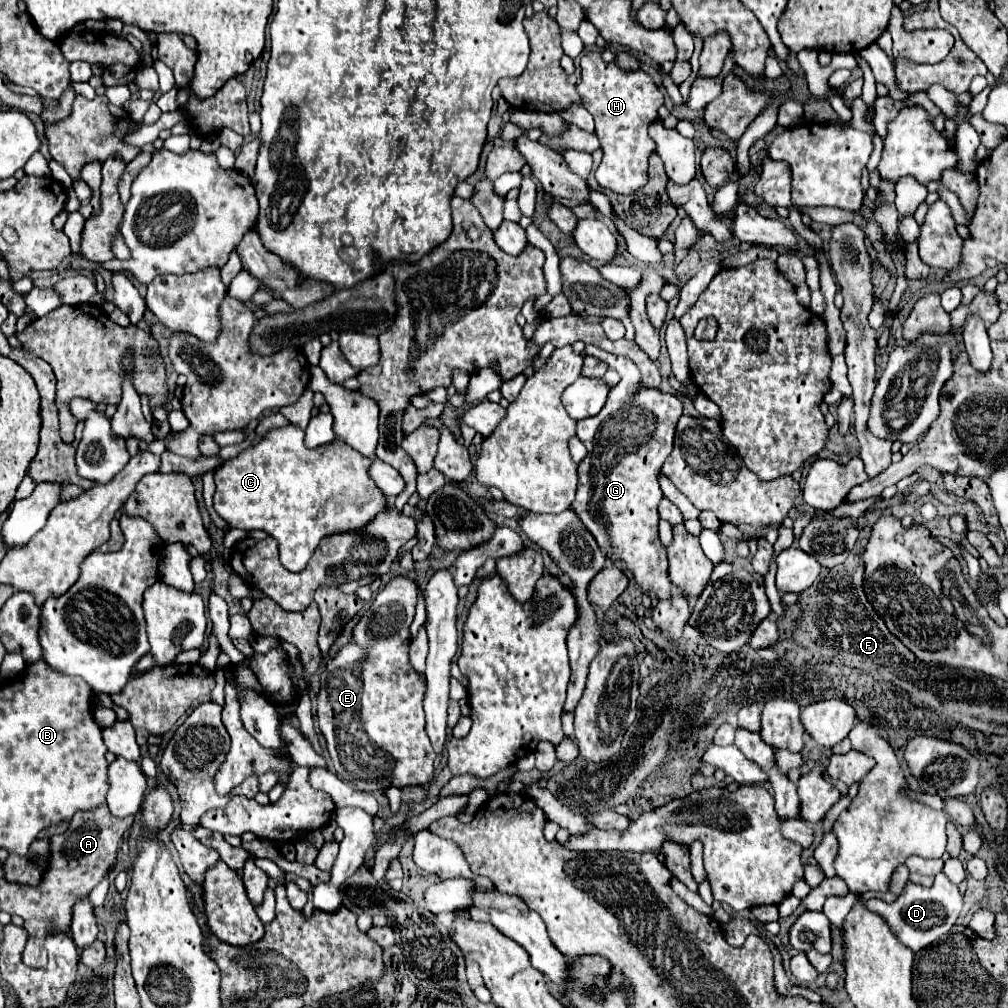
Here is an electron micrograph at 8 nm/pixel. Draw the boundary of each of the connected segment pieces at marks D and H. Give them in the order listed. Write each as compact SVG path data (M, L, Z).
M937 874L933 886L929 886L929 888L913 884L909 880L905 884L903 892L893 902L885 902L881 898L869 898L867 900L867 908L885 916L885 920L889 922L889 926L897 934L897 938L905 946L909 946L913 952L919 952L921 948L929 946L933 940L937 940L945 932L949 932L951 926L959 918L961 906L963 906L963 896L961 896L959 888L953 882L949 882L943 874Z
M587 52L581 56L581 82L575 90L595 118L595 134L603 150L603 160L595 172L597 182L619 194L633 194L645 186L649 156L655 152L655 142L647 130L663 104L659 86L643 70L623 72L615 62L605 62L599 52Z

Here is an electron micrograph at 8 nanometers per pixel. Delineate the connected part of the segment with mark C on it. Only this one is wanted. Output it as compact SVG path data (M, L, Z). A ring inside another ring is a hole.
M299 426L271 430L259 444L215 470L215 512L229 528L263 530L279 542L281 564L299 572L325 536L359 532L387 508L387 498L369 476L371 458L341 442L307 448Z

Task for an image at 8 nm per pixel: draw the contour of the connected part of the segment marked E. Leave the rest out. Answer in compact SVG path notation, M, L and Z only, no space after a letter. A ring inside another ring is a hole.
M395 576L377 594L369 610L363 614L361 622L353 630L353 640L339 650L339 654L327 662L321 674L321 692L317 696L317 718L319 728L329 740L329 754L335 772L341 780L347 780L363 792L387 790L389 786L407 788L423 786L433 778L435 752L431 748L429 736L425 732L425 678L419 676L409 666L409 624L415 616L415 606L419 598L419 588L415 580L407 576Z

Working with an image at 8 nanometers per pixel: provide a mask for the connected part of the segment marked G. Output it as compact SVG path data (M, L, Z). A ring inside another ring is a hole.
M593 344L585 346L585 354L593 354L607 362L609 368L615 368L621 382L609 394L605 408L597 416L585 418L577 424L581 442L587 446L589 454L579 464L579 490L571 506L597 538L601 550L605 550L613 562L623 562L623 568L633 574L643 594L659 600L671 598L673 584L667 572L667 550L657 534L657 508L663 498L659 472L673 450L675 426L683 414L681 400L659 388L641 388L639 368L623 356L609 354Z

